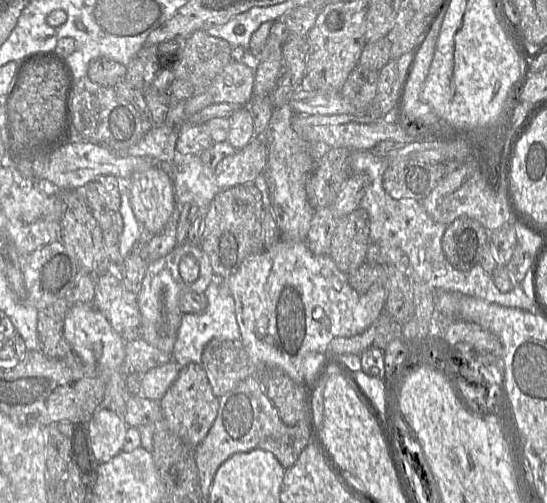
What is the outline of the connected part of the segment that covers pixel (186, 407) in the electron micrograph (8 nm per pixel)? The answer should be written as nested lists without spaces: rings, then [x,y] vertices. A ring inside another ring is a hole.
[[[201,364],[180,366],[174,383],[159,401],[162,417],[170,430],[186,444],[196,448],[208,434],[219,408],[219,399],[213,394],[211,385]]]

